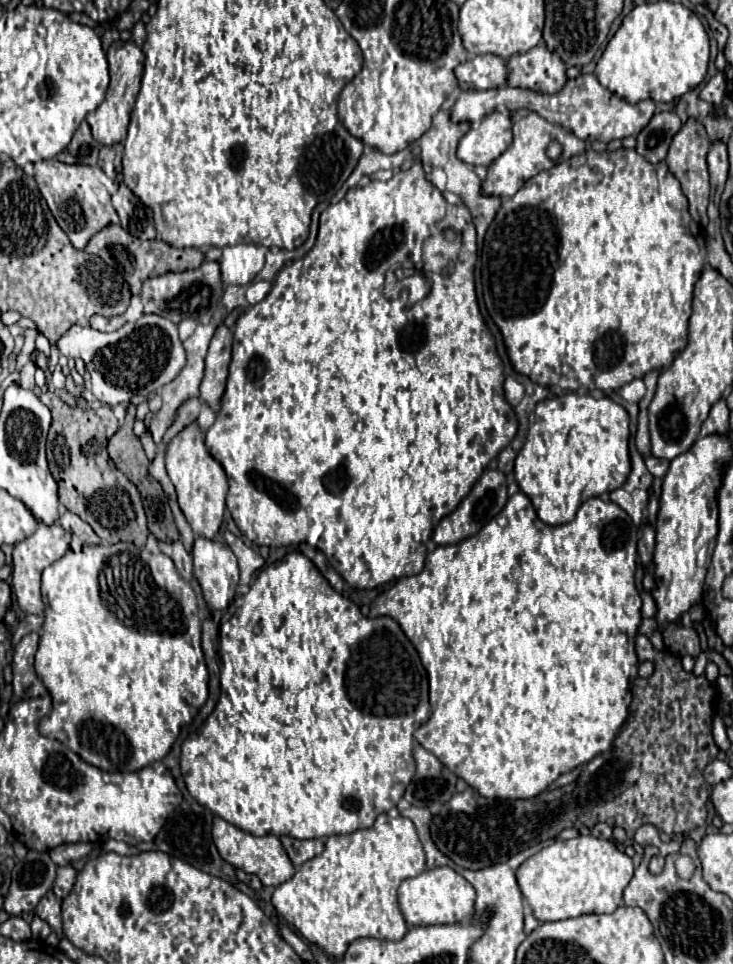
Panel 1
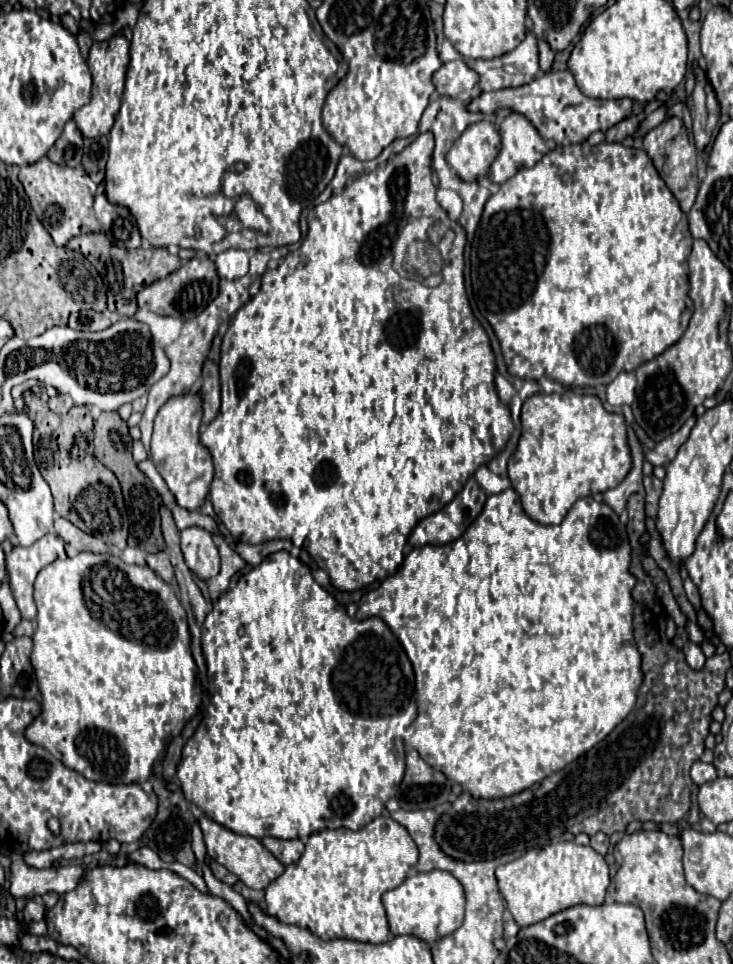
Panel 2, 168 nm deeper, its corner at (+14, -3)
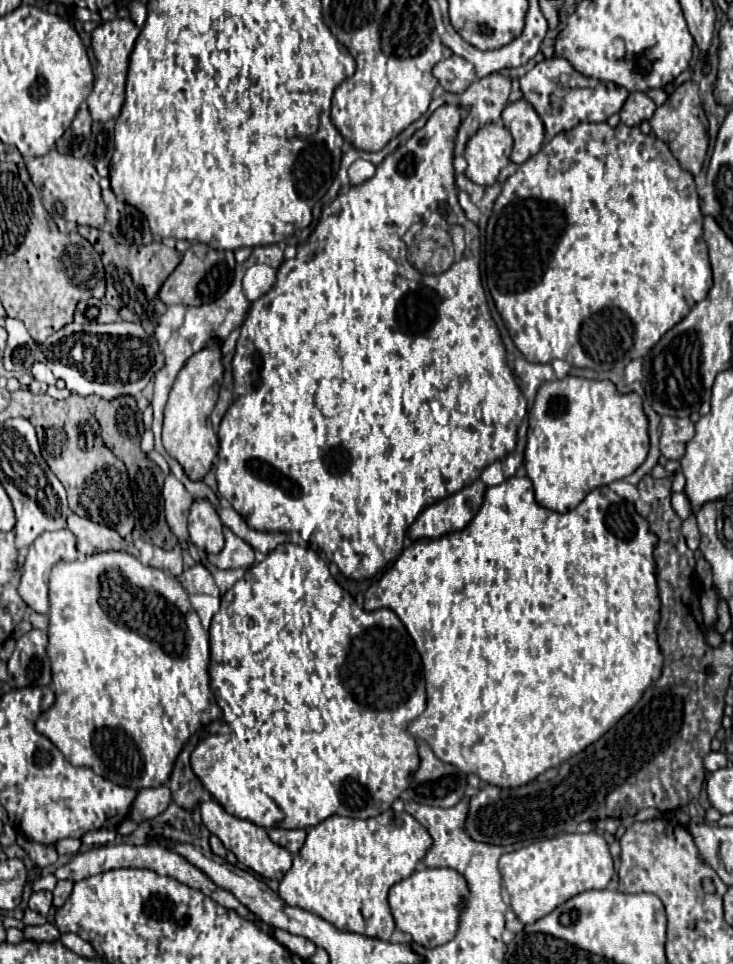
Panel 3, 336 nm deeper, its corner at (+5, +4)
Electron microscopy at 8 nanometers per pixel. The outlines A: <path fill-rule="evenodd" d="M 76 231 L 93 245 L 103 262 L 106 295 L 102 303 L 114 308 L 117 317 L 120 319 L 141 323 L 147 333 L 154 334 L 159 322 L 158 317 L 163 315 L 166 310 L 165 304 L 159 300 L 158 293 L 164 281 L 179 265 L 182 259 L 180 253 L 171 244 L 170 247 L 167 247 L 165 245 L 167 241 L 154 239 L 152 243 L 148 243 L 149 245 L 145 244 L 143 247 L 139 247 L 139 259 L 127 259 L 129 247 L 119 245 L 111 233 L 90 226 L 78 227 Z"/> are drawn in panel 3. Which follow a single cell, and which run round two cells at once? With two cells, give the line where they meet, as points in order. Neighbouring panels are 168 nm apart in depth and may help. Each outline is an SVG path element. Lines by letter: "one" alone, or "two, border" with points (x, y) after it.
A: one

